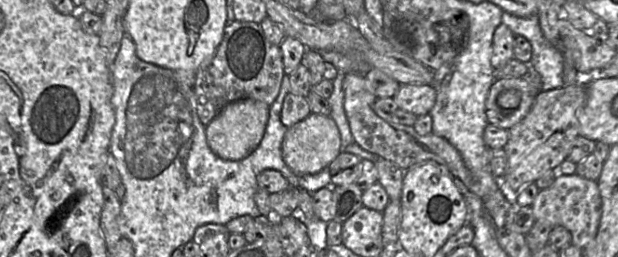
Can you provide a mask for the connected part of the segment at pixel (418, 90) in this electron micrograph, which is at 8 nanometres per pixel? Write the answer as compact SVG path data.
M402 84L393 98L398 108L420 116L434 106L436 91L431 84Z

